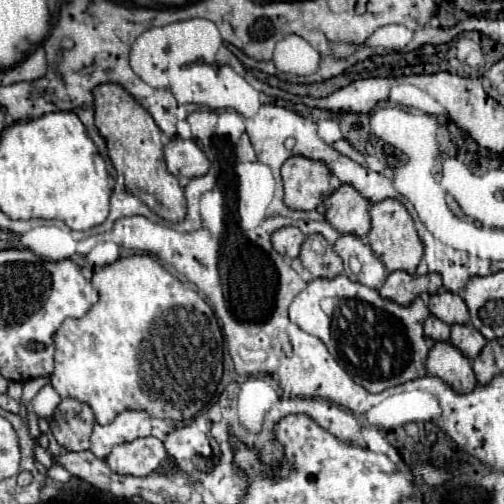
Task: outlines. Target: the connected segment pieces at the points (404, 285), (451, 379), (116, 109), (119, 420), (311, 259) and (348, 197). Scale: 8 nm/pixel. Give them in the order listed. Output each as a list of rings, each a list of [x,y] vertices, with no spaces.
[[[406,271],[388,273],[384,285],[378,289],[382,297],[388,297],[400,305],[410,305],[412,297],[420,293],[436,293],[442,285],[442,277],[438,273],[428,275],[410,275]]]
[[[448,341],[434,343],[434,347],[428,353],[426,369],[428,375],[442,377],[450,383],[454,391],[460,393],[470,393],[478,385],[470,359]]]
[[[100,83],[94,95],[94,121],[98,133],[106,139],[108,157],[118,175],[124,177],[126,189],[140,197],[154,213],[166,221],[180,221],[186,215],[186,199],[178,179],[166,169],[162,155],[162,131],[152,115],[118,83]]]
[[[124,409],[110,425],[106,427],[98,423],[94,425],[94,433],[90,437],[90,451],[96,457],[104,459],[114,445],[134,441],[138,437],[148,437],[150,429],[152,429],[152,417],[148,411]]]
[[[322,235],[306,237],[306,241],[302,243],[300,261],[314,277],[334,277],[344,269],[340,255]]]
[[[340,185],[330,197],[324,199],[326,221],[338,233],[352,233],[366,237],[370,231],[370,201],[360,195],[352,185]]]

